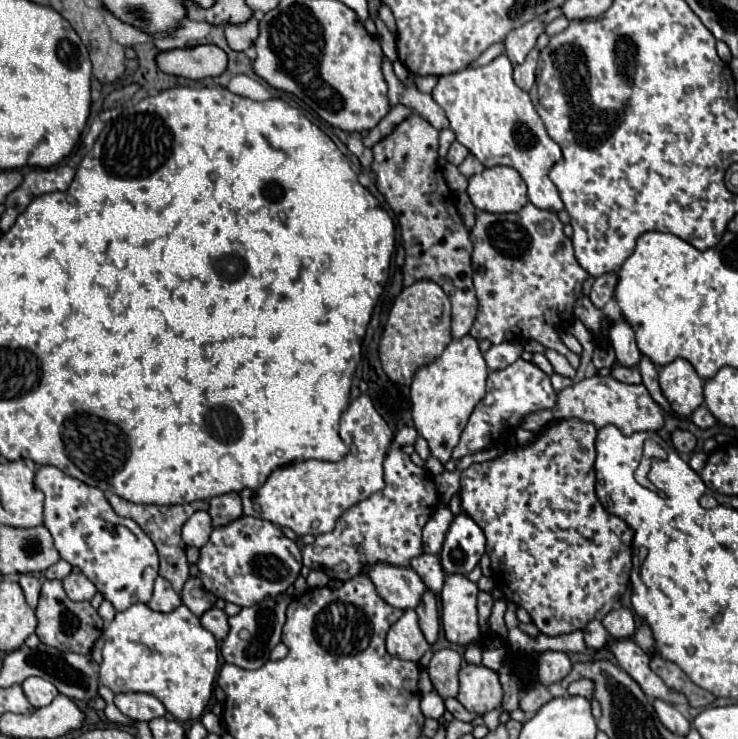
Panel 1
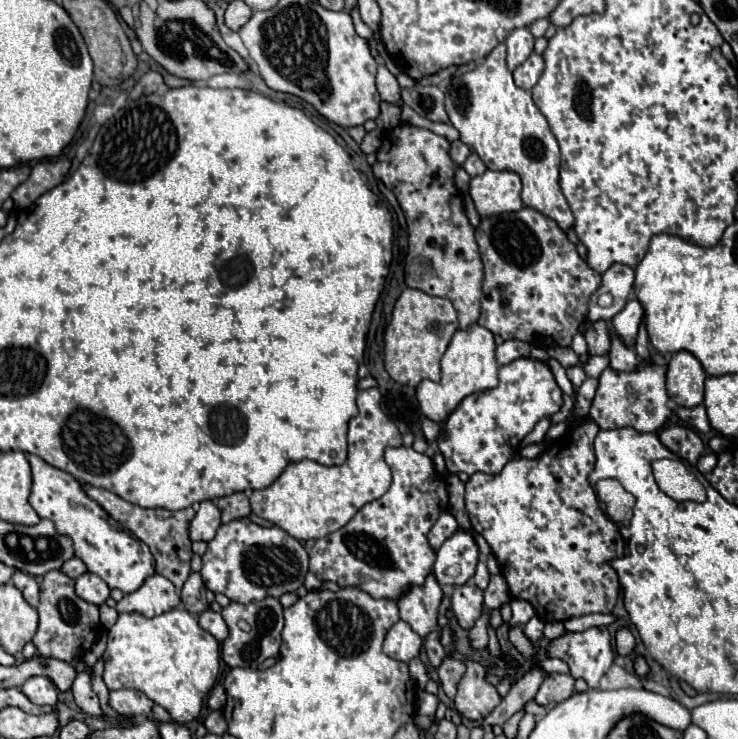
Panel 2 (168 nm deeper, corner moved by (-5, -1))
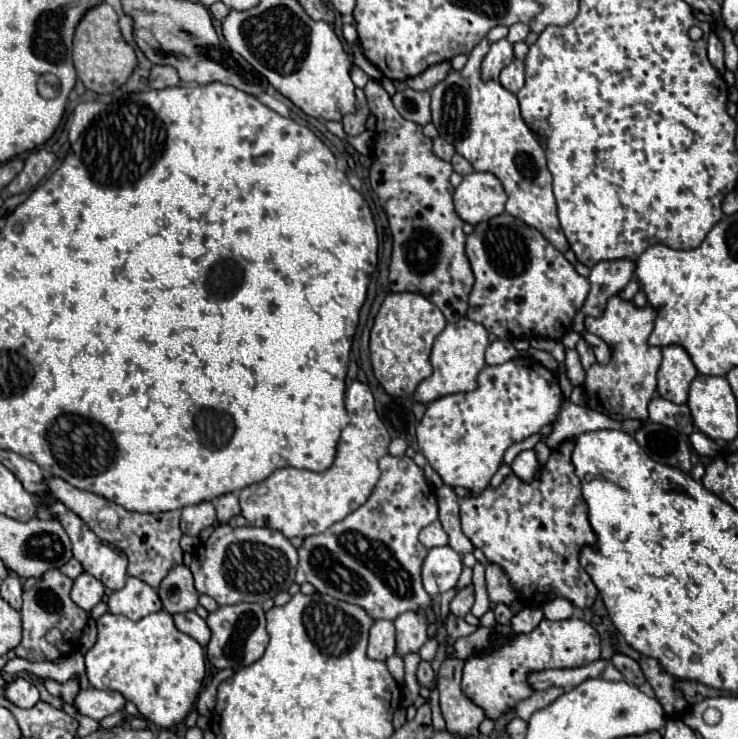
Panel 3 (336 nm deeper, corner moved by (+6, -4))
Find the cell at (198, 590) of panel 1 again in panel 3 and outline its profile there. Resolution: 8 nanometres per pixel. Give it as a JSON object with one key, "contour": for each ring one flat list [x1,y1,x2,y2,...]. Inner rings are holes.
{"contour":[[185,565,173,567,173,571,169,571,169,575,161,581,157,593,171,615,191,611,199,603,199,593,193,587,193,575]]}

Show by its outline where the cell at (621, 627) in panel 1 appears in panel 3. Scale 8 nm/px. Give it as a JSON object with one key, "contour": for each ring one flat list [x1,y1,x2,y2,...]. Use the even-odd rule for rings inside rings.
{"contour":[[551,599,543,605,543,613,545,613,545,619,549,621,563,621,563,619,569,619,573,615,573,605,565,599]]}

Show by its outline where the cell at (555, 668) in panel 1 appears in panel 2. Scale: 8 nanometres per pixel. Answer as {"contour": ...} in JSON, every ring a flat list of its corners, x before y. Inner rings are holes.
{"contour":[[552,674,544,680,536,694,536,704,548,708,550,702,562,702,574,694,574,678,570,674]]}

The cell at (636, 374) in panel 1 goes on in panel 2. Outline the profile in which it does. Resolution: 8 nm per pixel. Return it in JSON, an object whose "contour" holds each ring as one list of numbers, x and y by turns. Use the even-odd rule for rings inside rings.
{"contour":[[608,320,606,322,608,330,610,330,610,352,608,352,608,360,610,360,610,366,618,372,630,372,630,370,636,370,638,368,638,356,634,350,630,350,616,334,614,334,614,328,612,328,612,322]]}

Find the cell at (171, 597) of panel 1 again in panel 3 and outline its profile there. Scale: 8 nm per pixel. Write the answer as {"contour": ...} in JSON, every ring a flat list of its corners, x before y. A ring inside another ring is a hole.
{"contour":[[129,577,127,585,121,591,109,595,109,611,115,615,125,615,133,621,143,619,149,613,161,611,161,599,153,587,137,577]]}

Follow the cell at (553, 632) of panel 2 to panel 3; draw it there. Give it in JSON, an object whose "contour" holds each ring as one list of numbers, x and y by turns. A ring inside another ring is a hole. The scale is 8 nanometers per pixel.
{"contour":[[525,607,511,619,511,629,517,633,531,633,541,621,543,621,543,611,539,607,537,609]]}

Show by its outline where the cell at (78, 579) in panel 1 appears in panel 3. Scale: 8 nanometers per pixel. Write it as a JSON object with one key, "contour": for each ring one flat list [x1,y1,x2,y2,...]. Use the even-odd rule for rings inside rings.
{"contour":[[81,573,75,581,73,581,73,589,71,589,71,599,75,605,79,605,83,611,91,611,103,597,105,587,101,581,93,579,93,575,89,573]]}

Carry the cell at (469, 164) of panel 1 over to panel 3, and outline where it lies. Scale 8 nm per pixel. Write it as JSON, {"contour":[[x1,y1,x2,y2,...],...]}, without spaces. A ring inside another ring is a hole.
{"contour":[[455,155,453,161,451,161,451,165,453,165,455,173,459,173,459,175,469,175,469,173,473,173,471,163,469,163,465,157,461,157,461,155]]}

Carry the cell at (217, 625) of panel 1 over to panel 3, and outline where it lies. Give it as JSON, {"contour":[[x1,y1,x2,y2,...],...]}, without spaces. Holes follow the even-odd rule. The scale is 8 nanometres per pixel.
{"contour":[[187,611,187,613,173,615,173,619,175,619,175,625,177,625,179,631,183,631,189,637,197,639,197,643,201,643,203,647,209,643,211,629,209,629,209,625,195,611]]}

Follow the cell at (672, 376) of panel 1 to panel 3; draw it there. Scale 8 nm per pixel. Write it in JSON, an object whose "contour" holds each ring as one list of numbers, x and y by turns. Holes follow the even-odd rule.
{"contour":[[669,345,663,349,663,363,657,373,657,393,677,405,687,403,689,385,697,377,697,369,679,345]]}

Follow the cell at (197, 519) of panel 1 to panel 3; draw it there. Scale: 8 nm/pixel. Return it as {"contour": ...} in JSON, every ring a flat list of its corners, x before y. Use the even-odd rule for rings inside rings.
{"contour":[[197,503,187,505,181,511,181,531,185,535,197,537,205,527,215,523,215,507,213,503]]}

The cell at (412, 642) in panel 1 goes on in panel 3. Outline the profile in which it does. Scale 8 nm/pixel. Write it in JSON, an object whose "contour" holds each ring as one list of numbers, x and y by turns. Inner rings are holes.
{"contour":[[375,621,369,633,369,659,385,661,395,655,395,625,393,621]]}

